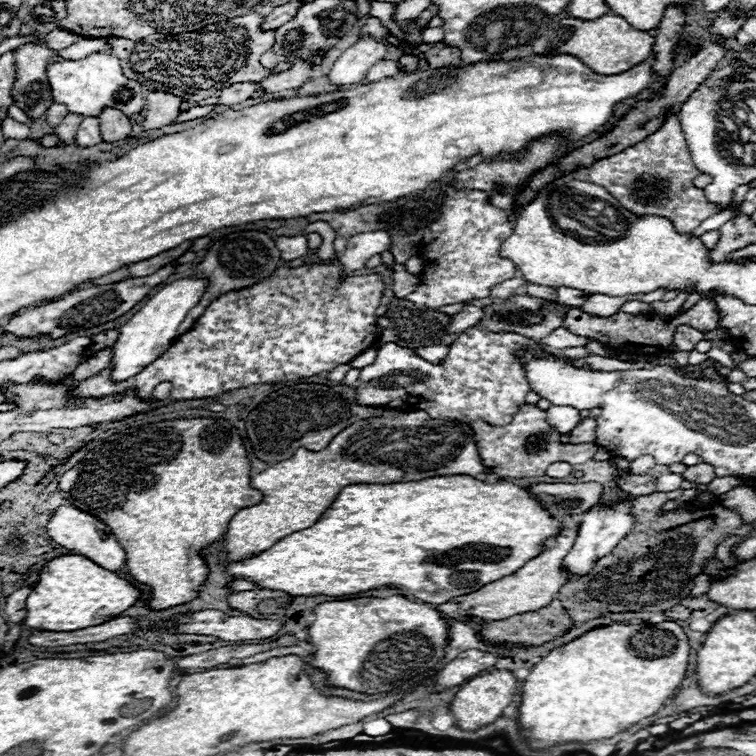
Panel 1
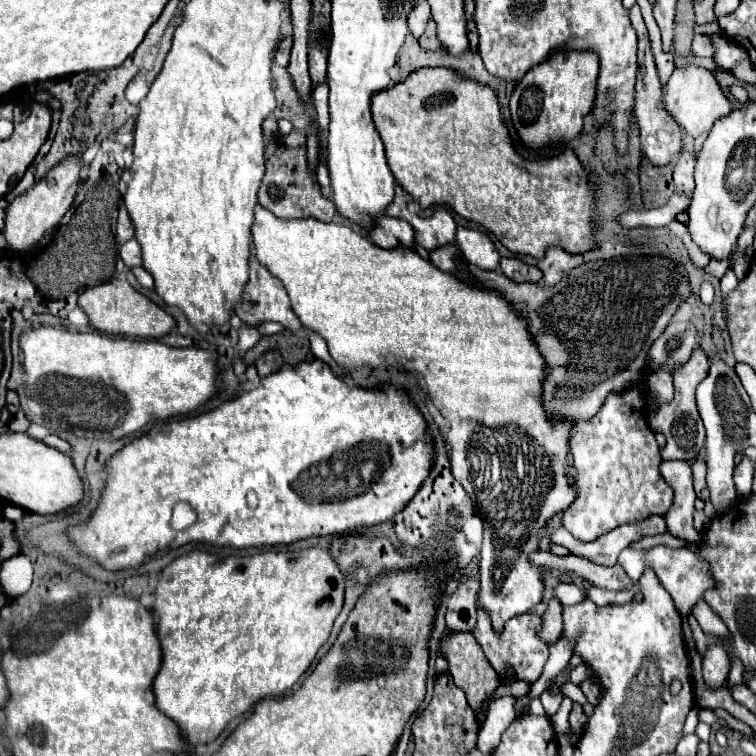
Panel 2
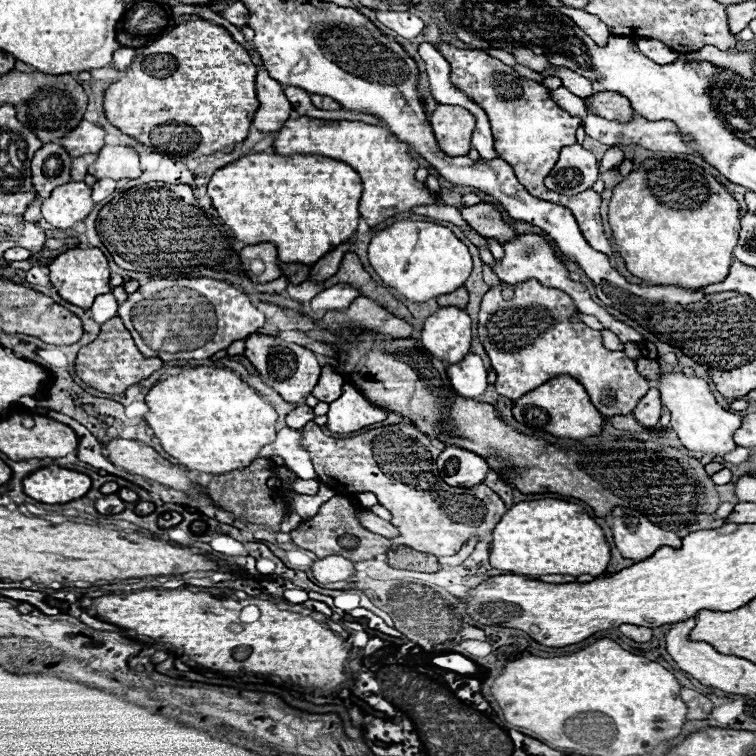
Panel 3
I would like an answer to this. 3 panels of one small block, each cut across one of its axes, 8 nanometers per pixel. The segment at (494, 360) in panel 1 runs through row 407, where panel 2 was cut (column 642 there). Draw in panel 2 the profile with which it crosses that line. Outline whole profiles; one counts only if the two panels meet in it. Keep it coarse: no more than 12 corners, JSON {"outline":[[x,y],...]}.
{"outline":[[644,384],[570,432],[582,542],[666,516]]}

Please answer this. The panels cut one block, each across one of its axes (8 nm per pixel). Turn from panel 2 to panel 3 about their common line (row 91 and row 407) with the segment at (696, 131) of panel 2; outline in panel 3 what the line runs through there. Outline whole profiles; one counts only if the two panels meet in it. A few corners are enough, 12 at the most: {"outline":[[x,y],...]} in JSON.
{"outline":[[660,376],[662,404],[684,448],[736,450],[742,418],[716,404],[706,380]]}

